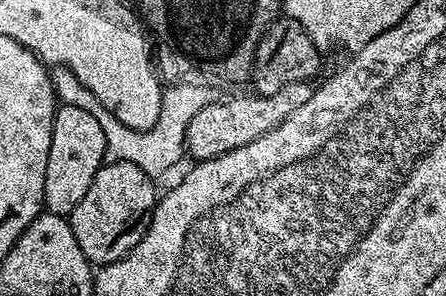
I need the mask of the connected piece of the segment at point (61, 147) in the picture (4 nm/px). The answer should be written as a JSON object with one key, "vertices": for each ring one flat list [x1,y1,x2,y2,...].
{"vertices":[[61,104,55,110,52,121,52,145,48,149,48,169,44,173,42,202,45,210,69,217,72,209,80,205,80,197,88,193,88,185,92,185,92,177,96,177,105,159,106,142,100,121,88,109]]}

